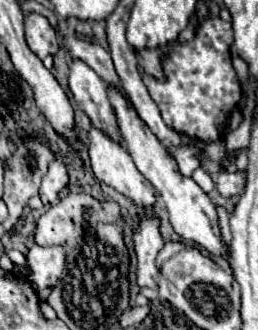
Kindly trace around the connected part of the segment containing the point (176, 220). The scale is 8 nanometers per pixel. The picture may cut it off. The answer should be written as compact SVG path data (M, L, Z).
M107 87L109 91L109 99L111 105L115 109L117 115L117 123L119 129L123 131L123 139L125 139L125 149L129 151L129 155L133 157L137 169L153 183L153 187L157 189L157 193L161 195L161 199L167 205L169 211L169 221L175 229L177 235L181 235L185 241L197 243L203 249L207 249L211 255L217 257L225 257L227 249L225 243L221 239L221 229L219 229L219 217L217 217L217 209L211 203L209 195L191 179L181 175L173 155L161 145L161 141L149 131L149 127L139 119L139 115L135 111L131 111L131 107L123 107L123 99L119 99L119 95L115 95L115 91L111 91L111 87Z

